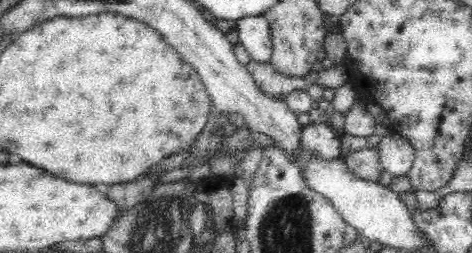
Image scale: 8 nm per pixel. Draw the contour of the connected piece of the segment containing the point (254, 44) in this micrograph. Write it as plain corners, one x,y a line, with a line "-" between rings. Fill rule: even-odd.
263,16
245,17
236,24
237,38
246,48
251,60
270,63
272,37
269,23

